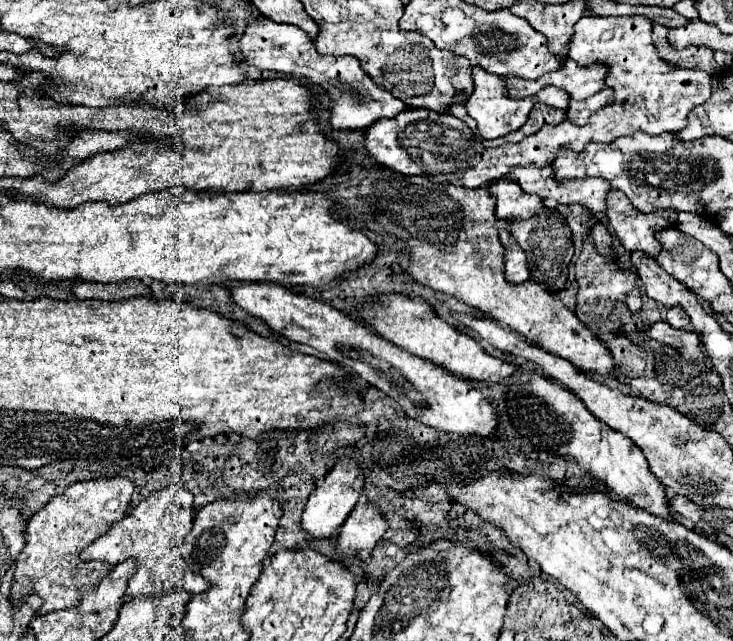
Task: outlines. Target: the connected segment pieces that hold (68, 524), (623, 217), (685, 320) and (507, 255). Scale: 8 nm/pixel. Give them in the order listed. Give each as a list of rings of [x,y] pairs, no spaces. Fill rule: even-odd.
[[[126,478],[76,482],[62,494],[54,496],[40,512],[36,512],[26,524],[26,544],[16,558],[10,588],[12,606],[22,606],[22,598],[28,594],[38,594],[44,600],[36,612],[40,616],[52,610],[74,608],[86,594],[92,594],[110,570],[99,570],[99,565],[106,565],[102,562],[80,562],[78,556],[88,544],[100,538],[100,534],[104,534],[112,522],[120,522],[120,518],[124,518],[132,490],[134,484]]]
[[[618,190],[608,194],[608,222],[614,228],[614,234],[626,248],[626,252],[644,252],[648,258],[658,258],[660,242],[656,242],[654,234],[662,228],[674,226],[678,220],[678,210],[658,210],[652,214],[644,214],[624,198]]]
[[[670,308],[668,314],[666,314],[666,322],[668,322],[672,328],[682,330],[682,328],[686,328],[686,326],[690,324],[690,318],[688,318],[688,314],[686,314],[682,308]]]
[[[500,228],[500,244],[504,246],[504,278],[506,282],[520,284],[526,282],[528,268],[526,268],[526,254],[518,246],[518,242],[512,238],[512,234],[504,228]]]

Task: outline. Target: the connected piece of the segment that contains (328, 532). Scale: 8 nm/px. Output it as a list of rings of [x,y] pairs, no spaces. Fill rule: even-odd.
[[[338,460],[336,466],[316,484],[316,488],[310,494],[308,504],[302,512],[300,528],[302,528],[302,532],[306,532],[310,536],[306,542],[320,542],[320,540],[330,538],[332,534],[336,536],[338,528],[342,526],[342,522],[348,518],[348,514],[356,506],[356,502],[362,494],[362,486],[364,486],[364,476],[358,468],[358,464],[354,460]]]

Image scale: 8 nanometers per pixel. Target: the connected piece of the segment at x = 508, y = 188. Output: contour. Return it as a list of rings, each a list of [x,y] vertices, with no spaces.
[[[500,178],[486,190],[496,198],[496,216],[502,220],[528,220],[542,208],[542,198],[526,194],[510,178]]]

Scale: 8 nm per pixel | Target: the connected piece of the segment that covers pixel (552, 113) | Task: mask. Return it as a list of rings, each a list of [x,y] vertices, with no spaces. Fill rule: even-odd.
[[[536,104],[536,106],[532,108],[530,116],[528,116],[528,122],[526,122],[520,130],[516,130],[516,132],[512,132],[512,134],[506,134],[506,136],[494,140],[481,139],[481,142],[486,148],[499,147],[506,142],[518,142],[518,140],[526,138],[526,134],[534,134],[536,130],[540,130],[544,124],[558,124],[558,122],[562,122],[564,118],[566,118],[566,116],[564,116],[558,108],[550,108],[550,106],[546,106],[546,104]]]

